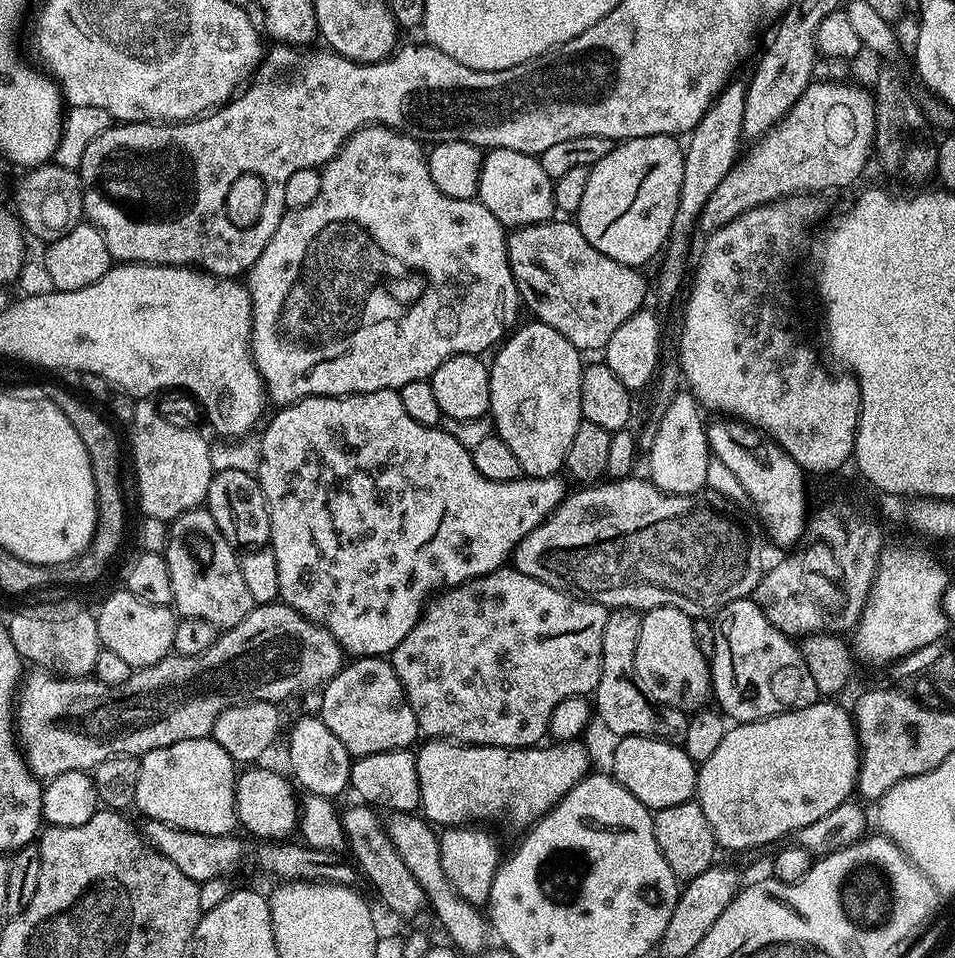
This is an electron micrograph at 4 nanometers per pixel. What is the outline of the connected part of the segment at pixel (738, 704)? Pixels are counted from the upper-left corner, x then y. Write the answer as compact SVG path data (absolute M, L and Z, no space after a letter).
M752 598L735 600L725 608L721 608L714 617L714 625L714 656L710 660L712 670L710 692L714 700L720 703L719 711L729 721L764 720L767 716L777 716L779 712L789 712L816 703L818 699L816 683L814 678L810 678L810 670L793 637L778 631Z

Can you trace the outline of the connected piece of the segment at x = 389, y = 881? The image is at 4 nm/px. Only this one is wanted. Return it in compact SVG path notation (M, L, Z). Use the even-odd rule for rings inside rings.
M356 802L353 808L343 809L341 824L347 836L347 851L352 851L351 859L362 876L372 883L380 900L396 916L416 916L426 908L426 897L418 878L410 874L406 862L402 862L398 850L394 850L394 842L390 842L385 821L380 820L381 813L375 807L363 802Z

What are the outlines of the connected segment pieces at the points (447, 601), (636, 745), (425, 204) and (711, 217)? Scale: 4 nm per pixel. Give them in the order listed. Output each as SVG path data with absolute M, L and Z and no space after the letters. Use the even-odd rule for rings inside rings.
M505 566L485 576L468 580L465 584L459 584L456 588L449 588L433 595L414 630L410 630L410 634L406 634L406 638L402 638L402 642L398 642L398 646L390 653L392 668L398 674L398 682L402 682L404 693L410 702L410 710L414 710L416 724L425 737L455 740L457 744L531 748L543 741L540 739L548 736L550 714L554 714L554 706L558 706L562 698L595 693L602 666L602 630L606 630L608 614L609 609L603 604L593 604L591 600L582 600L578 596L559 592L546 586L546 582L538 582L538 578L530 578L530 574L522 574L515 566Z
M621 736L615 743L611 775L649 810L678 806L678 802L695 797L698 766L681 745L656 740L653 736Z
M370 124L366 128L357 130L341 146L336 157L323 165L320 173L322 190L318 190L318 198L314 198L314 202L310 202L310 206L302 206L301 208L285 211L284 216L278 222L278 230L274 230L274 234L270 237L270 242L266 242L266 248L262 250L262 254L254 262L252 269L246 273L246 287L252 299L252 357L256 363L256 368L260 371L261 378L264 380L264 391L267 399L271 403L273 400L276 406L293 404L307 396L356 396L360 392L377 392L387 388L399 390L402 386L406 386L406 382L429 379L434 374L434 370L438 370L438 366L442 366L442 362L446 362L446 358L451 356L480 356L484 354L487 348L489 350L495 349L509 335L513 325L517 323L516 315L522 312L522 301L510 270L508 238L504 225L498 222L498 218L494 218L494 214L490 214L490 210L486 210L486 206L481 204L479 199L463 200L462 198L450 198L450 194L442 194L442 190L438 190L438 186L434 186L434 178L430 178L425 149L422 150L420 148L423 148L421 141L415 140L413 136L405 135L404 132L398 132L394 128L388 128L384 124Z
M817 79L811 83L806 91L794 103L793 108L764 136L757 139L752 149L745 151L743 155L737 159L736 165L730 170L730 174L726 174L726 178L722 178L722 182L718 182L718 190L714 190L714 194L710 194L710 199L706 201L706 206L700 211L699 231L704 234L711 234L715 228L721 228L734 219L742 215L743 212L748 212L751 208L758 208L761 204L769 204L774 200L781 199L785 196L794 196L797 194L824 194L827 188L844 188L847 184L852 184L860 176L860 171L868 164L868 159L873 159L874 156L874 141L876 138L876 101L873 93L868 92L864 88L859 88L856 84L835 84L832 80Z

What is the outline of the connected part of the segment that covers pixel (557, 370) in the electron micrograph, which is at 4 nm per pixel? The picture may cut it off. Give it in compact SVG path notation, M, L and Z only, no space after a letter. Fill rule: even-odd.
M539 322L531 323L532 324L524 325L521 323L519 327L495 349L494 355L496 355L496 357L490 360L488 370L488 377L490 378L490 419L494 425L495 435L500 436L502 442L506 442L506 446L510 446L510 451L513 452L514 458L518 458L518 466L520 467L521 473L523 473L524 476L546 478L547 476L557 475L557 473L564 468L566 454L570 450L570 442L574 442L574 433L576 433L580 425L582 419L580 414L582 410L582 374L584 373L585 365L583 363L580 364L580 359L582 359L580 349L575 348L566 338L562 338L562 334L558 334L558 330L554 330L554 326L546 326Z

